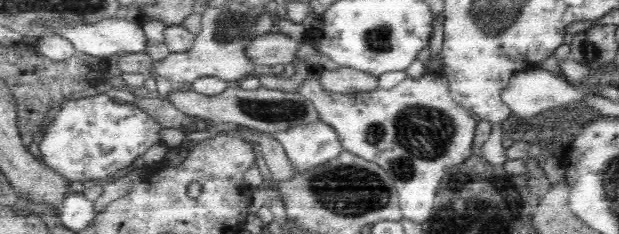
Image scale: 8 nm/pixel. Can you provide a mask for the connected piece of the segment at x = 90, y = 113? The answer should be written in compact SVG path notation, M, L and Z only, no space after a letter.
M110 88L110 91L101 94L81 94L62 104L61 109L55 113L56 117L48 126L39 143L43 162L54 171L61 173L71 181L98 180L100 183L113 176L116 171L130 167L135 159L142 158L156 141L162 137L158 131L162 125L158 124L150 114L136 106L137 93L130 89Z

